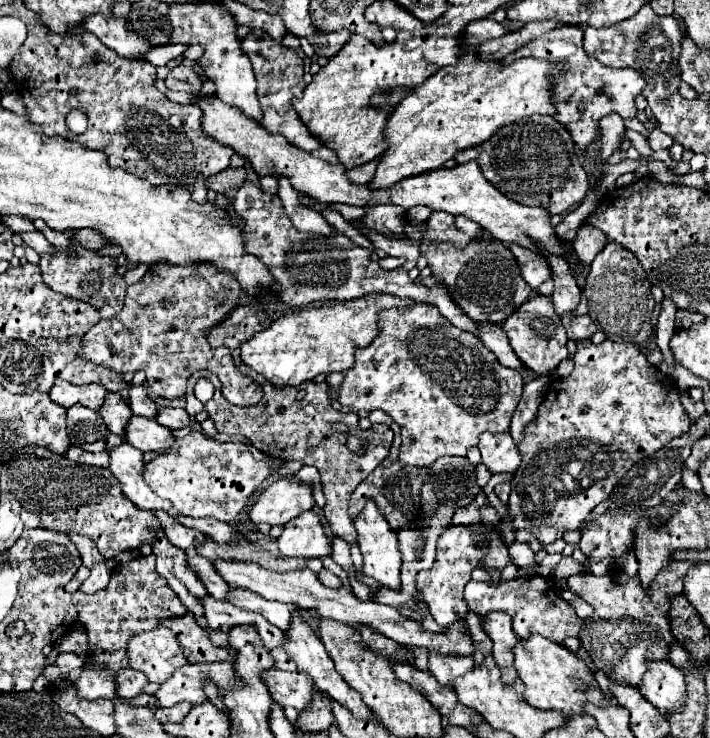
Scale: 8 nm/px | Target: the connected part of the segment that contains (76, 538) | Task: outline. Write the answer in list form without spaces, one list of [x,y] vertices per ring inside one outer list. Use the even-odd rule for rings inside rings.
[[[68,532],[68,536],[70,536],[72,544],[78,548],[80,558],[82,558],[82,564],[84,564],[86,568],[92,568],[94,564],[106,562],[106,558],[104,558],[104,556],[98,552],[96,544],[94,544],[90,538],[86,538],[86,536],[78,534],[78,532]]]

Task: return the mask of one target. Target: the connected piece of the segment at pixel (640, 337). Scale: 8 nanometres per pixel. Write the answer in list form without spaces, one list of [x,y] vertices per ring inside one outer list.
[[[606,244],[604,250],[594,258],[590,272],[588,272],[588,280],[586,280],[586,298],[588,298],[588,316],[596,322],[596,326],[606,334],[608,340],[612,342],[648,342],[654,336],[654,326],[650,324],[650,316],[654,310],[654,298],[650,292],[648,284],[648,276],[646,270],[640,266],[640,262],[634,258],[632,252],[626,252],[624,248],[620,248],[620,244]]]

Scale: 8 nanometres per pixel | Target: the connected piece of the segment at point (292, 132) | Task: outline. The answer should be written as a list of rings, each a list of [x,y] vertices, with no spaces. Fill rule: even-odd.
[[[250,30],[248,36],[240,44],[242,44],[242,52],[246,52],[246,56],[250,58],[254,74],[256,74],[256,82],[258,82],[256,94],[258,94],[258,102],[262,106],[260,124],[272,134],[274,132],[282,134],[290,144],[294,144],[306,152],[316,150],[320,146],[320,140],[308,132],[308,128],[302,124],[300,116],[294,112],[294,106],[292,106],[292,98],[302,98],[302,92],[306,88],[302,58],[296,54],[296,50],[276,44],[262,30]]]

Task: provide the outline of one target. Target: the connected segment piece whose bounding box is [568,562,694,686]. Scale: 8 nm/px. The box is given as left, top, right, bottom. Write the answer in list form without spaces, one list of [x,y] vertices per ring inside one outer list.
[[[694,562],[670,564],[670,568],[664,568],[658,574],[658,578],[654,578],[650,592],[642,588],[638,576],[628,576],[620,568],[616,570],[616,576],[614,574],[594,576],[584,572],[568,578],[570,592],[578,594],[594,608],[594,614],[588,620],[588,628],[582,628],[578,640],[592,658],[594,666],[606,672],[612,682],[638,686],[650,660],[668,658],[672,640],[672,630],[668,622],[668,608],[670,608],[668,594],[682,592],[682,578],[690,570],[690,566],[694,566]]]

